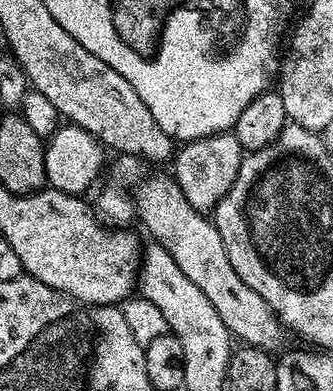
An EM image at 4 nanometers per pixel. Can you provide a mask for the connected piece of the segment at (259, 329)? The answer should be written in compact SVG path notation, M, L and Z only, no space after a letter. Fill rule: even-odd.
M171 173L152 174L143 179L135 187L136 218L148 229L149 239L155 240L159 246L166 248L170 256L174 256L174 264L198 284L206 300L214 304L214 312L222 316L222 324L232 333L233 339L246 346L258 346L262 350L275 351L280 342L282 327L276 314L234 272L230 264L230 256L226 256L226 244L222 244L222 236L218 232L215 221L207 213L193 208L190 200L182 196L182 188L178 188ZM241 338L241 339L240 339Z

